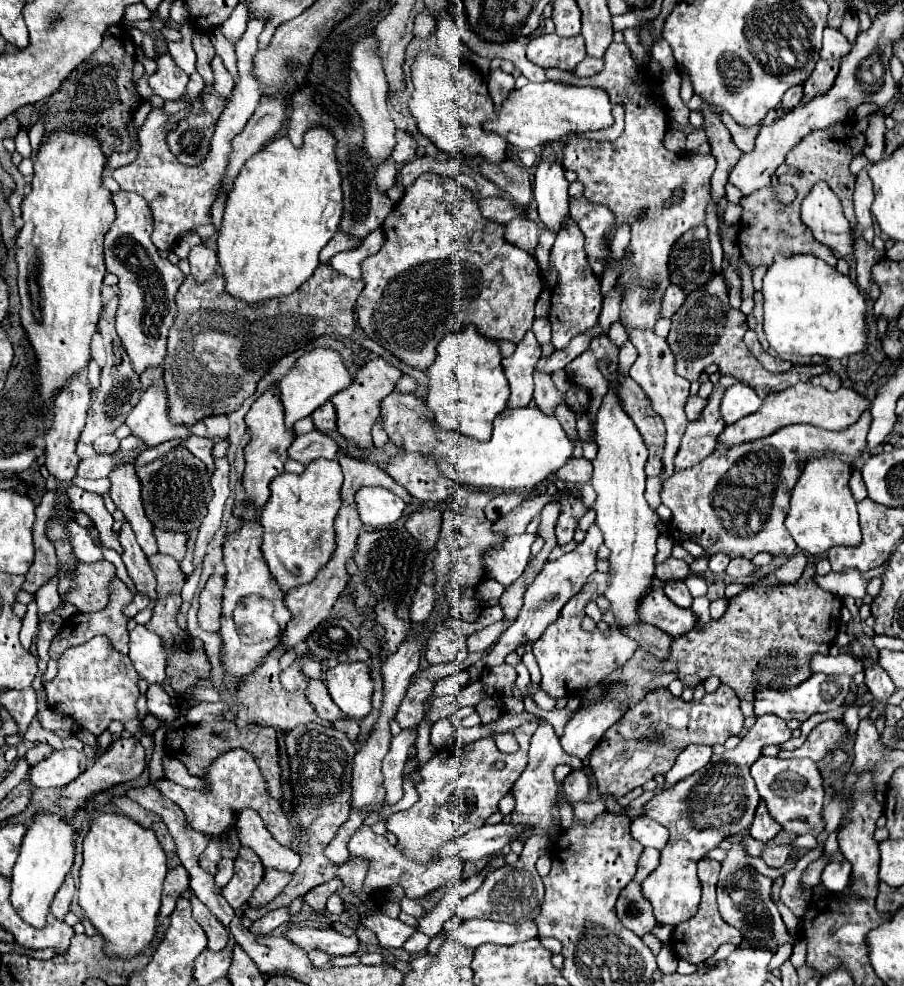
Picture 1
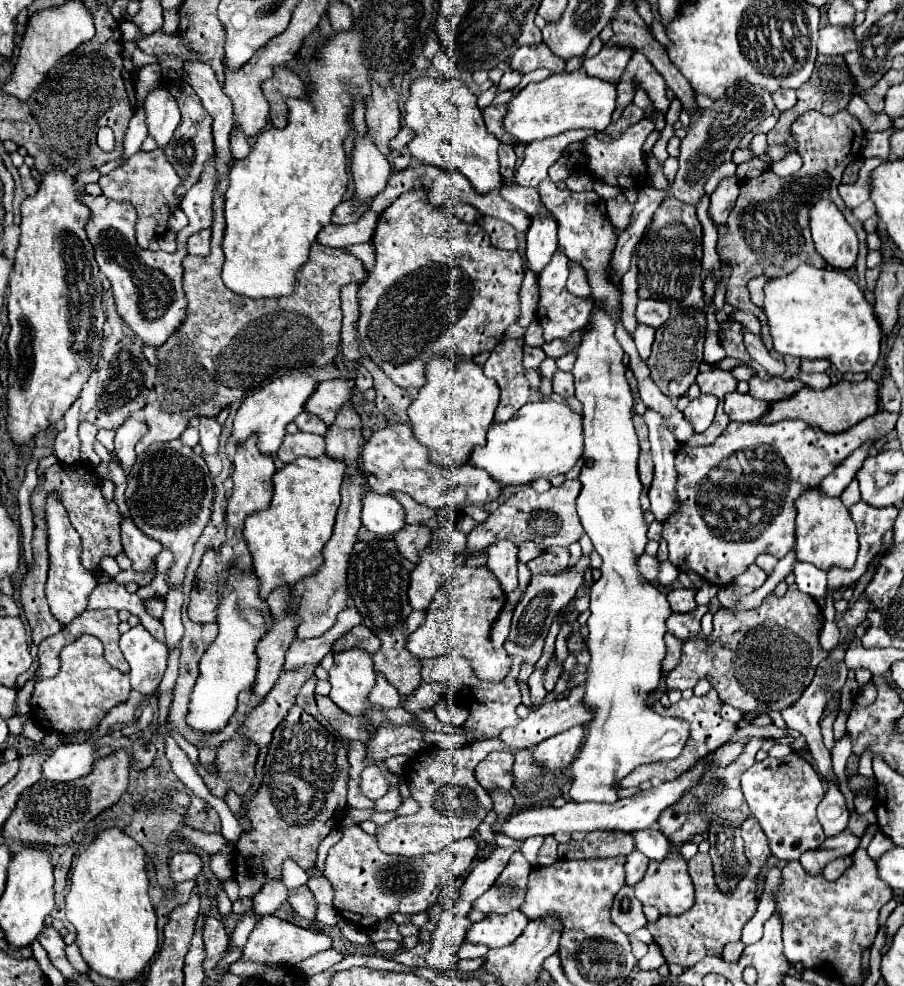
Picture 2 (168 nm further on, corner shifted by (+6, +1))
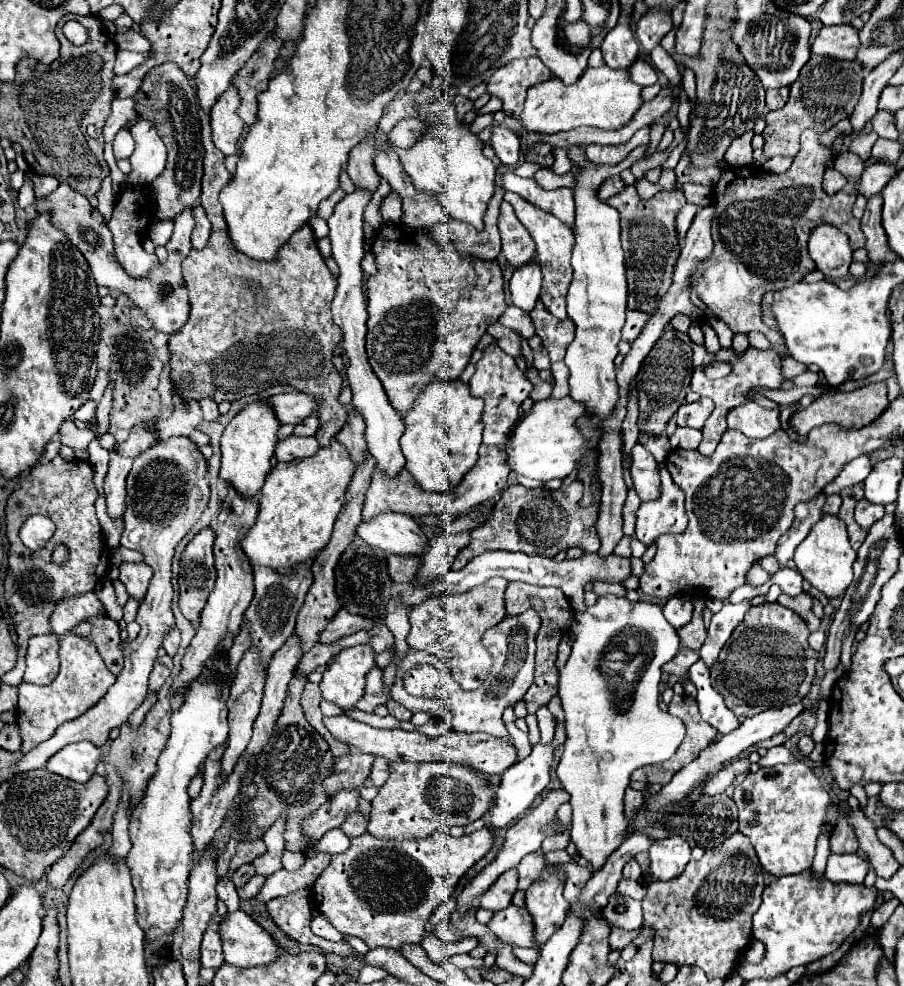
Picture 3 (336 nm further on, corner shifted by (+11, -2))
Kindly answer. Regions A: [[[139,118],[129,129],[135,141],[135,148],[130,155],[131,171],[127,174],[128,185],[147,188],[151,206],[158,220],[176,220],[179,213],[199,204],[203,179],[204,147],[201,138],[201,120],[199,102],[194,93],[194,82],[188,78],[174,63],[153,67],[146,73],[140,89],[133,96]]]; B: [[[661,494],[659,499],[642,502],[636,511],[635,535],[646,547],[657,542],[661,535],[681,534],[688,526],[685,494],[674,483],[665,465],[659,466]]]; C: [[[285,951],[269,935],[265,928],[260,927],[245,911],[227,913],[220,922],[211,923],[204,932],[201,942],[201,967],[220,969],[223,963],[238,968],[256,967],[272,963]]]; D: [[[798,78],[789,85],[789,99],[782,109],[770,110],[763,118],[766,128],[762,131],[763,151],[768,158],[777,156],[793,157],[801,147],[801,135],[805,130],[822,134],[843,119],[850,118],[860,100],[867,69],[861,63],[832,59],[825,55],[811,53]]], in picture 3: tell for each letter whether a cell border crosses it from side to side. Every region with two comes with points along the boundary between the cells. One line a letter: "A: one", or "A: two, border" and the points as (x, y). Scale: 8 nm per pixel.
A: two, border (139, 117), (144, 117), (153, 125), (166, 149), (164, 167), (147, 187)
B: one
C: two, border (216, 923), (215, 927), (221, 942), (225, 962)
D: one

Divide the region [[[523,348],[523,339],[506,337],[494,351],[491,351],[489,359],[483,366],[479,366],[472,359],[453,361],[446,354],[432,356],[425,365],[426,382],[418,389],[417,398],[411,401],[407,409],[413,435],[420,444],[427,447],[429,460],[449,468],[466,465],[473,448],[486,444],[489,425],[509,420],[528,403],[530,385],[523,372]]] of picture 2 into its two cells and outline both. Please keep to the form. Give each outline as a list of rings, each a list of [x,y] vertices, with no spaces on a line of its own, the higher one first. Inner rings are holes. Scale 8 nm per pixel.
[[[506,337],[491,351],[483,364],[483,372],[495,380],[500,388],[500,399],[494,422],[507,421],[529,400],[530,385],[522,365],[524,340]]]
[[[446,354],[432,356],[432,359],[425,365],[425,379],[425,384],[418,389],[417,398],[411,401],[407,409],[410,428],[418,442],[427,447],[429,460],[443,467],[462,467],[468,463],[475,446],[486,444],[486,434],[489,425],[494,422],[495,411],[499,404],[499,385],[495,383],[495,380],[486,376],[483,367],[473,362],[472,359],[453,361]]]

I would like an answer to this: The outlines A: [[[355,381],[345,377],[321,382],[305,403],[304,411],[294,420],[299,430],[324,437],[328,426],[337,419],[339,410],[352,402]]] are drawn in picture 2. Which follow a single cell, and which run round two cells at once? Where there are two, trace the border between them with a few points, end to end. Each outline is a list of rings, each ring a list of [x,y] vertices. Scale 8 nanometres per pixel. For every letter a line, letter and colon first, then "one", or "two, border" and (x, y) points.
A: two, border (304, 410), (311, 411), (327, 426)

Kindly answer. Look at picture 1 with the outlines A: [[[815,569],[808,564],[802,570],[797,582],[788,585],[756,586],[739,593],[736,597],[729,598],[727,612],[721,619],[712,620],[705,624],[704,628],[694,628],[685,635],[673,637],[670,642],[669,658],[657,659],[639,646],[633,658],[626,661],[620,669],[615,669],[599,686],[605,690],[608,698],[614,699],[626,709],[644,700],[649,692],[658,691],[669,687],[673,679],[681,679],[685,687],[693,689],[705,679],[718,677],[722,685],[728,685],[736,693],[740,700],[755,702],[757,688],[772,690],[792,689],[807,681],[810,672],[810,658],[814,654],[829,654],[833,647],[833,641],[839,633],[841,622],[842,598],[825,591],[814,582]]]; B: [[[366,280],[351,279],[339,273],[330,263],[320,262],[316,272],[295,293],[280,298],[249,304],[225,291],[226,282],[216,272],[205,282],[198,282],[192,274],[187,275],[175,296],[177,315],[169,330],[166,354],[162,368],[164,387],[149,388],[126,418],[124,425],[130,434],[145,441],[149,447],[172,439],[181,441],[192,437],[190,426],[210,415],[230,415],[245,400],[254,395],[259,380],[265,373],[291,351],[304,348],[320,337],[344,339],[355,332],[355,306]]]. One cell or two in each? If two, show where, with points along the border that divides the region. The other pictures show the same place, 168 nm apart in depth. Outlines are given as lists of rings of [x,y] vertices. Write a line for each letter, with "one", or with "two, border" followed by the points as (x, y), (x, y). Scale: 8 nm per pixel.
A: one
B: two, border (164, 386), (167, 394), (168, 419), (176, 425), (189, 428)

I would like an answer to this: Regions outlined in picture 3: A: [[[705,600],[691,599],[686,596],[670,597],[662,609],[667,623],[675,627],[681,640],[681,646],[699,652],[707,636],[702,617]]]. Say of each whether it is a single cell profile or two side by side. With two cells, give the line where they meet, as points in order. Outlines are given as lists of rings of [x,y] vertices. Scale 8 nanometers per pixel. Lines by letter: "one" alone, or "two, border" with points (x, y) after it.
A: two, border (694, 599), (692, 617), (677, 630)

